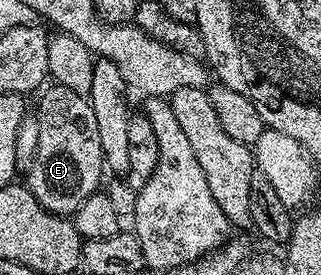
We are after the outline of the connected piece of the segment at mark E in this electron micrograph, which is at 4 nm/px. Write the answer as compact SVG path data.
M49 88L39 100L37 115L41 134L37 137L37 154L33 166L29 166L25 174L25 183L45 210L54 216L71 218L85 198L100 191L99 179L105 173L101 137L97 135L97 118L93 118L91 103L86 96L68 88Z

